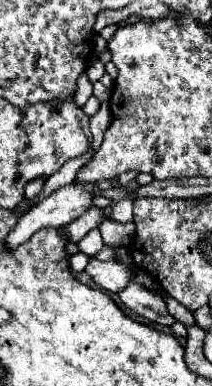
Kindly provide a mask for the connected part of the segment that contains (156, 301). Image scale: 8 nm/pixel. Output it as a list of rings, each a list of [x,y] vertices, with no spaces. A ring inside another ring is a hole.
[[[130,280],[130,284],[124,290],[120,290],[118,296],[130,310],[134,310],[136,314],[140,314],[156,324],[162,324],[162,326],[176,324],[176,318],[166,312],[166,302],[162,300],[162,296],[146,290],[144,286],[136,284],[134,280]]]

